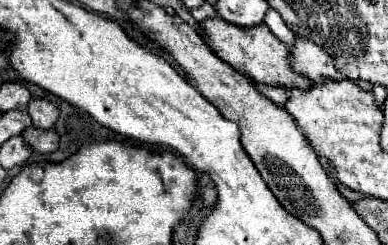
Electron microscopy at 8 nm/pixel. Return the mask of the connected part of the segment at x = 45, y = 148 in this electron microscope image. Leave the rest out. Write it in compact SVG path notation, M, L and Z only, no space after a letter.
M27 128L23 134L23 140L27 140L27 144L37 150L37 152L43 152L43 154L49 154L49 152L55 152L59 148L59 136L57 132L51 128L51 130L39 130L39 128Z

